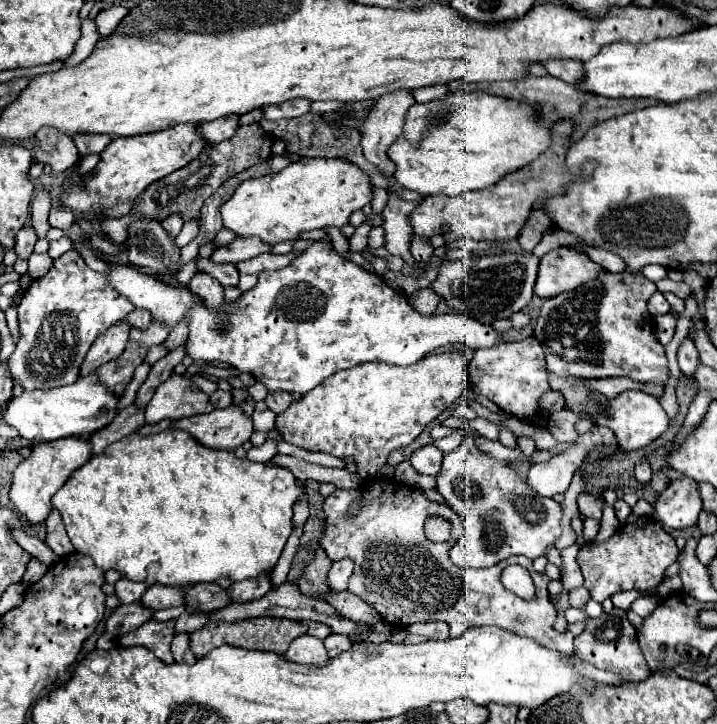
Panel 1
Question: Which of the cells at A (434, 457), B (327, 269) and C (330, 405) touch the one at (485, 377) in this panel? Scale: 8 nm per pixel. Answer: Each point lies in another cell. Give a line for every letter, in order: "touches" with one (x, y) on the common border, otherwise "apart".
A: apart
B: touches (488, 347)
C: touches (468, 375)

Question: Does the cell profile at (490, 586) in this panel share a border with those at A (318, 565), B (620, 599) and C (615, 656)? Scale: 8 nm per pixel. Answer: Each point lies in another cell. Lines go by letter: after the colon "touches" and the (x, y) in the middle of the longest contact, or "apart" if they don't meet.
A: touches (326, 553)
B: apart
C: touches (573, 645)

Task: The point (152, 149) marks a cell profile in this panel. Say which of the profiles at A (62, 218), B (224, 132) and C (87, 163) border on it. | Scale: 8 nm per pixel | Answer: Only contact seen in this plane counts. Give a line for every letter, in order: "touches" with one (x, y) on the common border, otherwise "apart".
A: touches (68, 208)
B: touches (203, 135)
C: touches (97, 162)

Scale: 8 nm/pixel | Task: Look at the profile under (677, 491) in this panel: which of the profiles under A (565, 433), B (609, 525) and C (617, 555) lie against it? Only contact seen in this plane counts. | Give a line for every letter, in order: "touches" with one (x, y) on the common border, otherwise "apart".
A: apart
B: apart
C: touches (658, 520)

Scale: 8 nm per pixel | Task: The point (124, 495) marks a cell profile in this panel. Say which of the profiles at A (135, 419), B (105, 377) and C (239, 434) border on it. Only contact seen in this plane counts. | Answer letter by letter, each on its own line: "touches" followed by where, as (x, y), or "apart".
A: touches (113, 442)
B: apart
C: touches (199, 441)

